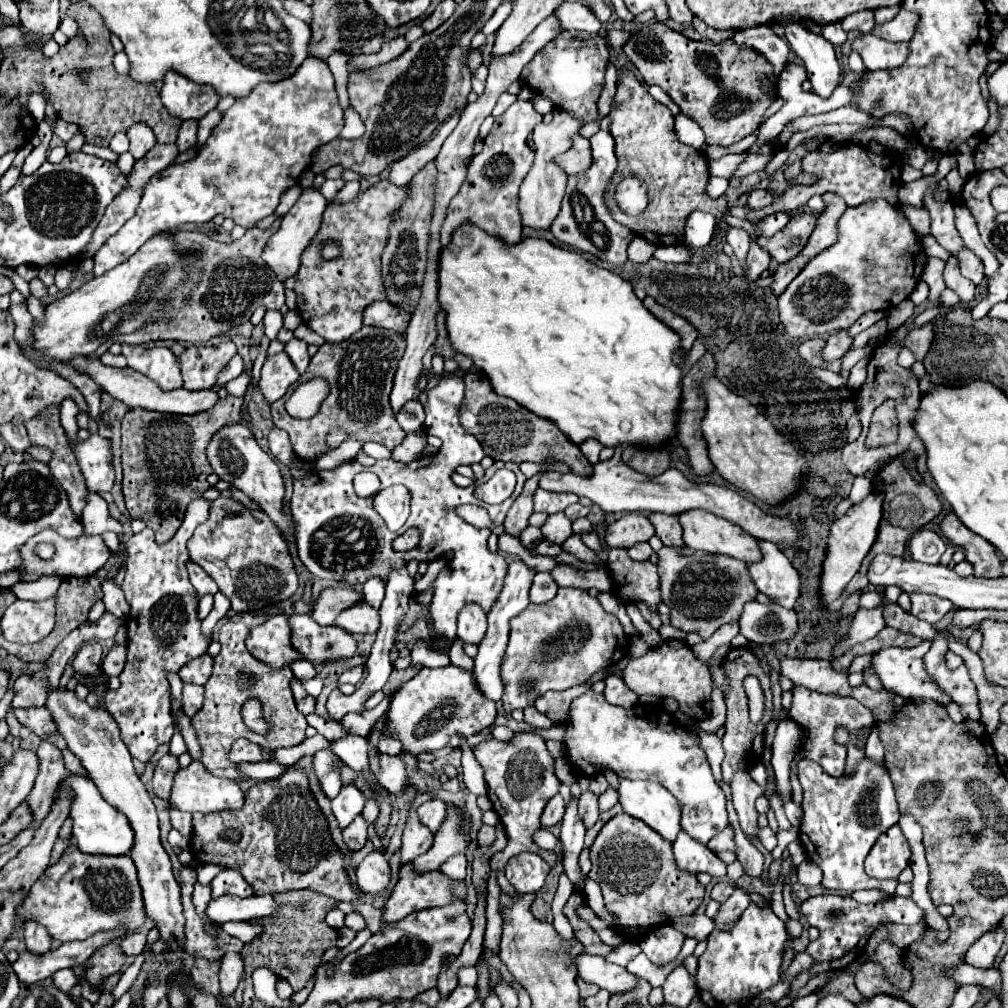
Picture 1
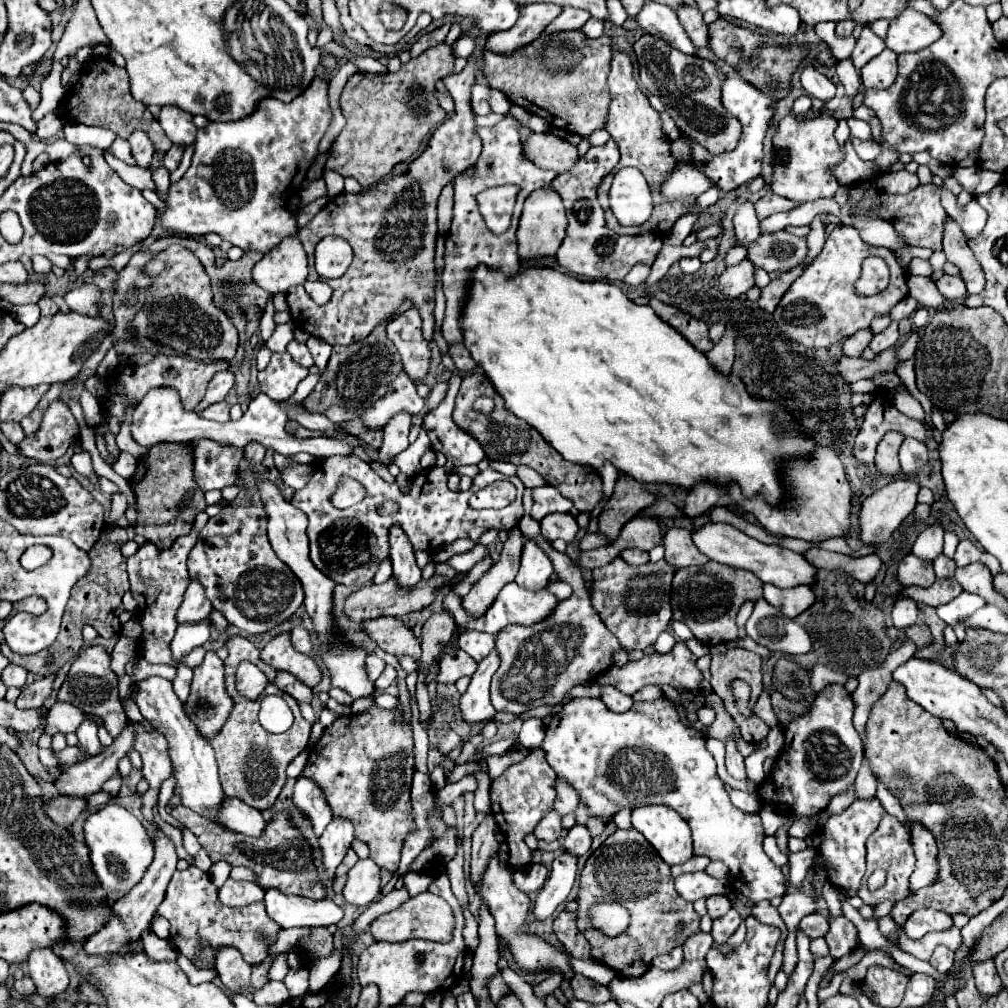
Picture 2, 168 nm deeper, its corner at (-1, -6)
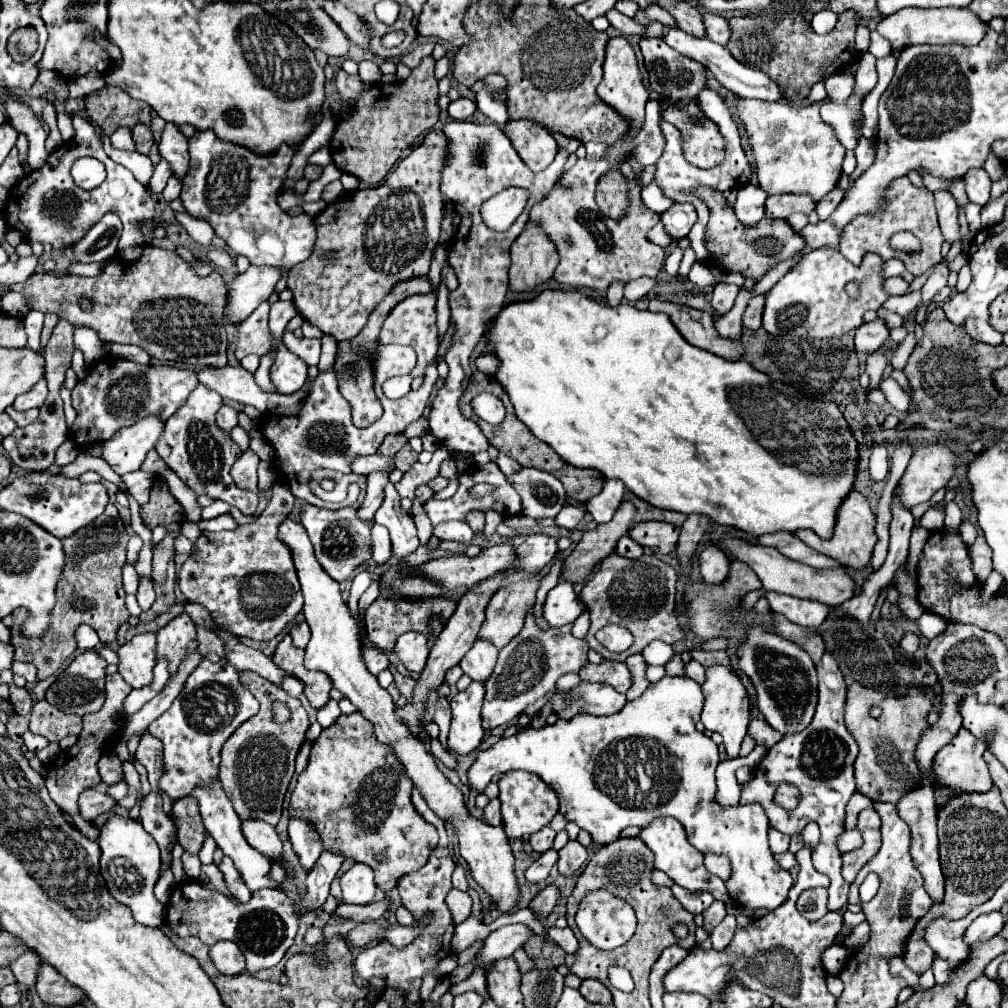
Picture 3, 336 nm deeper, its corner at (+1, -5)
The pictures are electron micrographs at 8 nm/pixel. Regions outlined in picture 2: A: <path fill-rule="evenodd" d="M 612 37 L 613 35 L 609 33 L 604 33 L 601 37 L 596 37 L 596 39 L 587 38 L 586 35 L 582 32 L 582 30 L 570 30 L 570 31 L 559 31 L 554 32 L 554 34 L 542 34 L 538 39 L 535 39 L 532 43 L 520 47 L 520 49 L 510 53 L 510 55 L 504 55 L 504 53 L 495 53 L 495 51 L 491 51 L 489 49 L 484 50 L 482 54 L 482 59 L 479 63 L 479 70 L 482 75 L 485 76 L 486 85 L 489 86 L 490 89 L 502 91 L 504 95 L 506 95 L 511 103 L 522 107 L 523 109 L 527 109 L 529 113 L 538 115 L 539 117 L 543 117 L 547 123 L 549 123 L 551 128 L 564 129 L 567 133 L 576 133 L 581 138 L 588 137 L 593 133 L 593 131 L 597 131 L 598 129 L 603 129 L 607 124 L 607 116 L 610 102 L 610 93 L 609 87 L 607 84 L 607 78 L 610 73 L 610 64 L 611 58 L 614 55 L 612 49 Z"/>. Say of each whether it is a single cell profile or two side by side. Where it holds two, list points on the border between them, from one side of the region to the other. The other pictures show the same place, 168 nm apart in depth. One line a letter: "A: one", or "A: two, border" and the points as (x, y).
A: one

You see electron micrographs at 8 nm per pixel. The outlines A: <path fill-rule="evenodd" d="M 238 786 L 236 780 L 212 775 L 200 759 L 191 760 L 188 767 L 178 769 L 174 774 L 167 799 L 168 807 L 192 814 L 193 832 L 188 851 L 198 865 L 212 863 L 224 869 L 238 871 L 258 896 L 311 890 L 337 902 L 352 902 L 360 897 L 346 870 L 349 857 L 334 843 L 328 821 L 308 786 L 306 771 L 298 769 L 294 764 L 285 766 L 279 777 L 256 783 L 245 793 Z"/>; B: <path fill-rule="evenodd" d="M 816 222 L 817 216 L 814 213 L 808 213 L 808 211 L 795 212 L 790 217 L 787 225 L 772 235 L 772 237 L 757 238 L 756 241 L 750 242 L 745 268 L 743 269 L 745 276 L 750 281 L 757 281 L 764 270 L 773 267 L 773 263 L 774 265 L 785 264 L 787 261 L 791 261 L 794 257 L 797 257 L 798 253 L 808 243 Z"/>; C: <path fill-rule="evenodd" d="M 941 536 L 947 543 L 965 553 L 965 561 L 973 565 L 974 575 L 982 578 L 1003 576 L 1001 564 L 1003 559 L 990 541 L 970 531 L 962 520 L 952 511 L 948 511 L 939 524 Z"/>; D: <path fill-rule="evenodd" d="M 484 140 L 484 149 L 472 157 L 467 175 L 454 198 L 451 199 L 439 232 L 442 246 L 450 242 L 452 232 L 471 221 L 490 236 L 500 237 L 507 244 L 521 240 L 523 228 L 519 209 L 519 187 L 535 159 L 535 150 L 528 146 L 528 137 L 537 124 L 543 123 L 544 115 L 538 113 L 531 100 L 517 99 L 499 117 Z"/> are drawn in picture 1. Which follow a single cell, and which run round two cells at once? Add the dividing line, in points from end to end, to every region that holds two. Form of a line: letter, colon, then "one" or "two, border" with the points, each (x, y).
A: two, border (245, 793), (240, 808), (192, 814)
B: two, border (756, 241), (767, 252), (773, 262)
C: one
D: one

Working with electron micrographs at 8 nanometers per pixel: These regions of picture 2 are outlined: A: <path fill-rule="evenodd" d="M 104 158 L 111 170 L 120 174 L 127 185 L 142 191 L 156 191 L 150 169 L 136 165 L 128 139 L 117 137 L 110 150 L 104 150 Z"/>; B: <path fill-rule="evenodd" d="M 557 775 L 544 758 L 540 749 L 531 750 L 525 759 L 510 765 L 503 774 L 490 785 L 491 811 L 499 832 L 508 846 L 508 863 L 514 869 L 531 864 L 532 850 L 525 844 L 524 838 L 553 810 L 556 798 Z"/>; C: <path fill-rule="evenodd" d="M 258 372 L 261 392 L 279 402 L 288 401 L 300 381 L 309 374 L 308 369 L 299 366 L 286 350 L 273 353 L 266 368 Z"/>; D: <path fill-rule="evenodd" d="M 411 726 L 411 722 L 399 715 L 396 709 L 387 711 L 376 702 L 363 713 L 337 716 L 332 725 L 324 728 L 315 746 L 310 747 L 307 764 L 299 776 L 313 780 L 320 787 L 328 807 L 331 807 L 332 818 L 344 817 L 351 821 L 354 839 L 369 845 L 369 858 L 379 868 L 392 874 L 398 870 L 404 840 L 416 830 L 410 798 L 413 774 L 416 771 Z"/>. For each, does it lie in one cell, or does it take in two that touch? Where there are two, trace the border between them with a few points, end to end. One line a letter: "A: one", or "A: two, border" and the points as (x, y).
A: two, border (110, 150), (115, 157), (135, 165)
B: one
C: one
D: one

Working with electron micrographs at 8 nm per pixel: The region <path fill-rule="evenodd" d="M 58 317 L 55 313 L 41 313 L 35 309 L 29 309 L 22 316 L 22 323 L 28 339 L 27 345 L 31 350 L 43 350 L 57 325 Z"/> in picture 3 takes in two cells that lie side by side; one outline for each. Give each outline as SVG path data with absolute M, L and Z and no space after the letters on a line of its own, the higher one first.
M29 309L21 319L28 339L27 345L31 350L43 350L40 343L40 337L43 328L44 313L35 309Z
M44 313L44 322L40 337L42 348L44 348L48 343L51 333L53 332L54 327L57 325L58 317L59 316L55 313Z

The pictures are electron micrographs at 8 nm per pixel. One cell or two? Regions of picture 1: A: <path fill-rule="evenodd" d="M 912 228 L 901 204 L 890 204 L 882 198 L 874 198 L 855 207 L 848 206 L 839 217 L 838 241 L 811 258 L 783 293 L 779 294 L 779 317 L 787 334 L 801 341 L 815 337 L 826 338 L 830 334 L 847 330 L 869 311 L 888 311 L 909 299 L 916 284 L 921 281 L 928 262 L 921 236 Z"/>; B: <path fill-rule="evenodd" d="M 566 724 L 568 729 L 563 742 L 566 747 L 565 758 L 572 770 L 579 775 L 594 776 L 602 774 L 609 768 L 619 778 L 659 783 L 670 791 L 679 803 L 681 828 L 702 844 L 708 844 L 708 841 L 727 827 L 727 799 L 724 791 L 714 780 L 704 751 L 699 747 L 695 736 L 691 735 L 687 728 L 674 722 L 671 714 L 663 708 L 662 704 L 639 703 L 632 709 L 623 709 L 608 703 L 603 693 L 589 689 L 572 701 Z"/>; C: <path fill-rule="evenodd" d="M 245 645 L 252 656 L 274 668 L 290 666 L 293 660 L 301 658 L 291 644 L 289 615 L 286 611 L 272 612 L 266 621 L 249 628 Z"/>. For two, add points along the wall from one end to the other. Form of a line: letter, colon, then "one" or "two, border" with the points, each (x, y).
A: one
B: one
C: one

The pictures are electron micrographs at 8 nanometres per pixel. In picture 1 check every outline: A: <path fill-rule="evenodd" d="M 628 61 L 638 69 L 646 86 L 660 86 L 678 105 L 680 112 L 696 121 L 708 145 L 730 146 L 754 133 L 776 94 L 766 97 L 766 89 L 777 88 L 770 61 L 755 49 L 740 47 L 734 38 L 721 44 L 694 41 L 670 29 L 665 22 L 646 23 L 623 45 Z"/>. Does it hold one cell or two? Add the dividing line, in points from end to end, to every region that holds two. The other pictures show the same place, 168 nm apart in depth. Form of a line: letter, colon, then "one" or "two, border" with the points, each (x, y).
A: one

